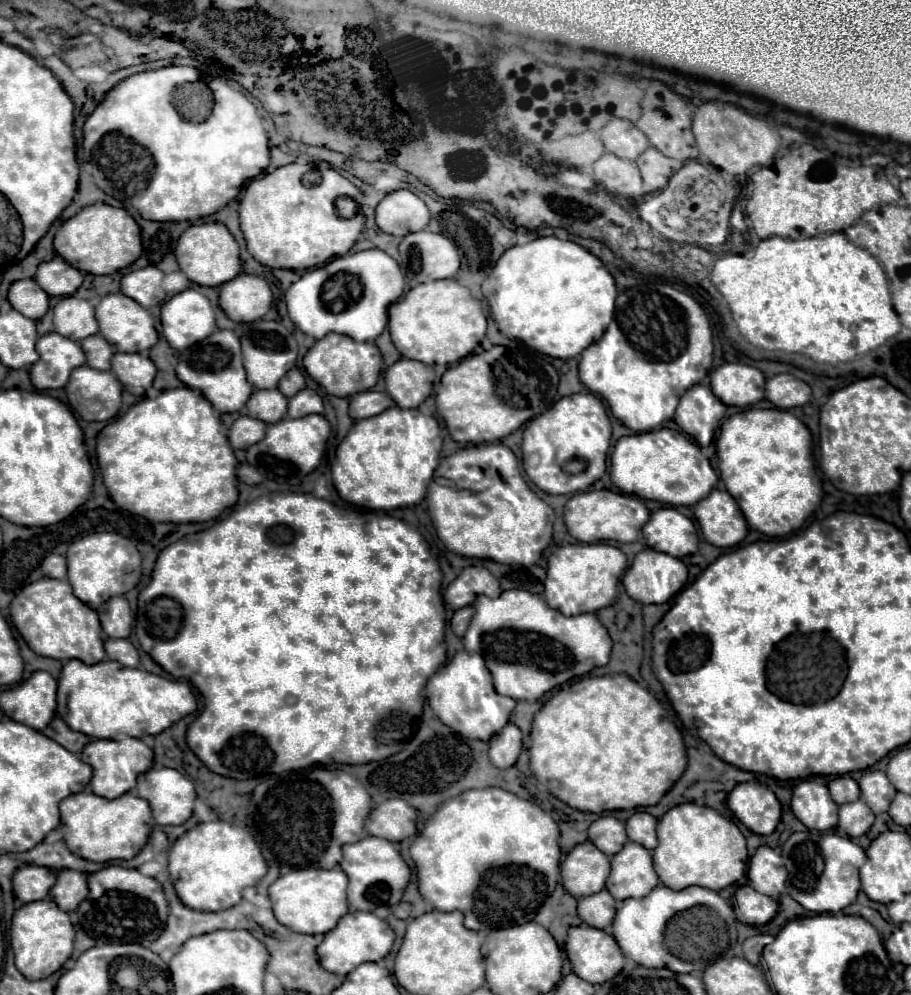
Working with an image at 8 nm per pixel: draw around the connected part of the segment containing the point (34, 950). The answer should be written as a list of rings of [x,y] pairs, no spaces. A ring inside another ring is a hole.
[[[54,901],[26,903],[12,917],[10,939],[12,939],[14,957],[16,957],[16,969],[26,979],[44,979],[56,973],[72,955],[74,927],[68,913],[60,911]]]

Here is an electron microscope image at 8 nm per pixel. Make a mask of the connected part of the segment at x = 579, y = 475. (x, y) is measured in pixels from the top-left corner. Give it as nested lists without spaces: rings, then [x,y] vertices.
[[[590,391],[562,397],[526,425],[522,437],[524,471],[538,489],[552,495],[586,491],[606,471],[610,431],[612,425],[600,397]]]

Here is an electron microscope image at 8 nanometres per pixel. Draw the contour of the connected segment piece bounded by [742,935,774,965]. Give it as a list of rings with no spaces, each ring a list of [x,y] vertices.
[[[754,935],[754,937],[746,939],[744,945],[742,945],[744,947],[744,959],[750,961],[750,963],[754,963],[754,965],[758,965],[760,955],[762,955],[762,949],[768,943],[772,943],[772,941],[774,941],[772,935]]]

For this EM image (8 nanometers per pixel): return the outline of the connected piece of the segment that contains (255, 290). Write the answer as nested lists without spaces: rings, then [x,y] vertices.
[[[240,273],[230,283],[220,287],[220,307],[224,313],[238,323],[252,323],[262,319],[272,305],[270,285],[258,277]]]

